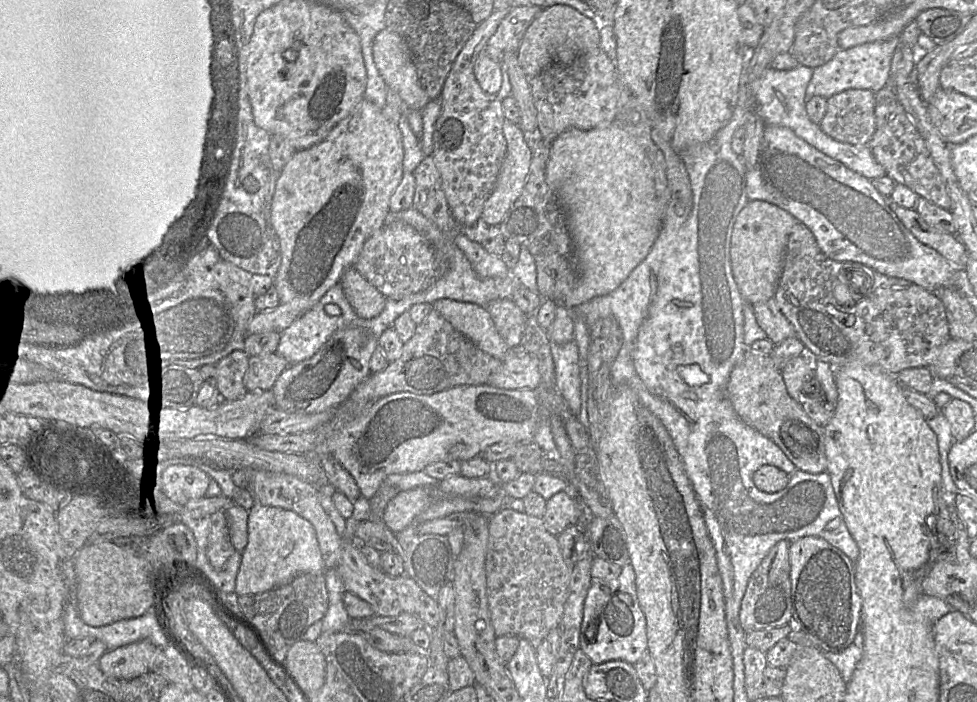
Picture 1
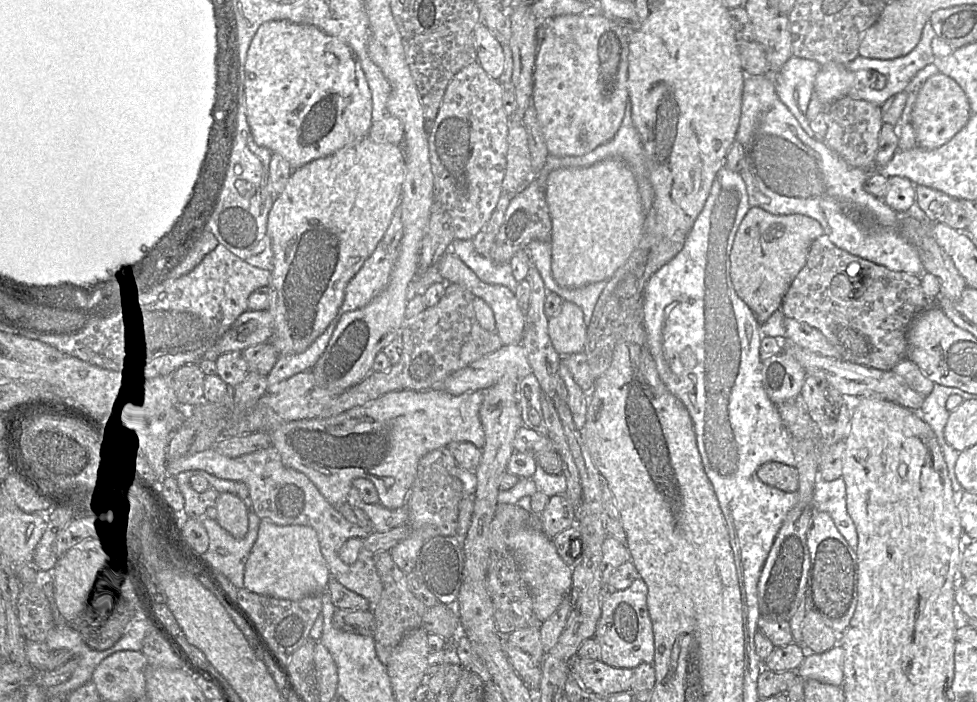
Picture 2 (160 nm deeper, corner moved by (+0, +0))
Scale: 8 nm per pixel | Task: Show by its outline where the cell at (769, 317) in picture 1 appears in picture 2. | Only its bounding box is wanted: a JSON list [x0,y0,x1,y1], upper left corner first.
[783,317,840,359]

